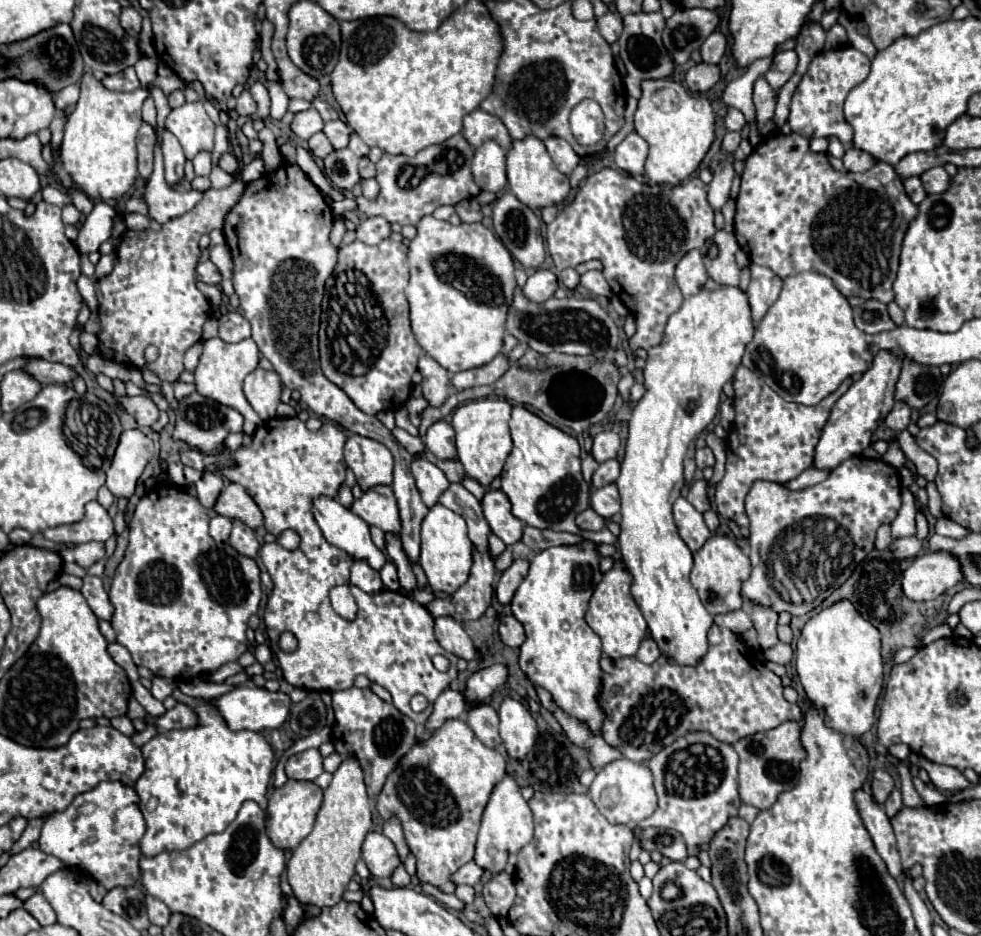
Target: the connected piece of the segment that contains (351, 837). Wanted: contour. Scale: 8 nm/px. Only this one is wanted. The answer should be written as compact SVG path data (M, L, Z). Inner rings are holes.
M346 757L334 771L332 783L324 789L324 799L316 815L312 833L292 851L286 865L288 883L300 903L332 907L342 899L348 881L354 877L354 865L360 859L360 847L372 829L372 803L366 793L364 773L356 757Z

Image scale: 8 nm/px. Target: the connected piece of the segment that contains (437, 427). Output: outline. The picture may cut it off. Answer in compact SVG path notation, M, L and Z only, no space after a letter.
M436 421L428 427L424 435L424 445L436 459L456 459L456 445L454 445L454 429L446 421Z

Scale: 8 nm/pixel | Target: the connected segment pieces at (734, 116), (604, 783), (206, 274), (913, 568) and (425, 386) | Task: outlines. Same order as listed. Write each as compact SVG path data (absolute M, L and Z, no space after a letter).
M728 109L726 117L724 117L724 123L726 123L728 131L740 131L744 127L746 119L744 119L744 115L738 109Z
M616 759L602 767L592 781L588 795L600 809L600 813L612 823L622 825L636 825L638 821L650 817L656 809L656 793L652 789L652 773L648 773L648 767L644 763L634 763L628 759Z
M204 261L204 263L198 263L198 267L196 267L196 279L202 283L208 283L208 285L218 285L220 271L212 261Z
M926 553L916 557L902 577L902 593L910 601L932 601L962 581L962 571L950 553Z
M430 355L418 359L418 371L422 373L422 391L430 405L442 405L450 393L450 375L448 371L434 361Z

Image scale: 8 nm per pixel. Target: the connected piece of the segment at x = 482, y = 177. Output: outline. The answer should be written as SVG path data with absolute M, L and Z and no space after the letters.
M486 141L474 151L472 159L472 175L476 185L482 191L500 193L506 187L506 167L504 167L506 151L500 149L494 141Z

